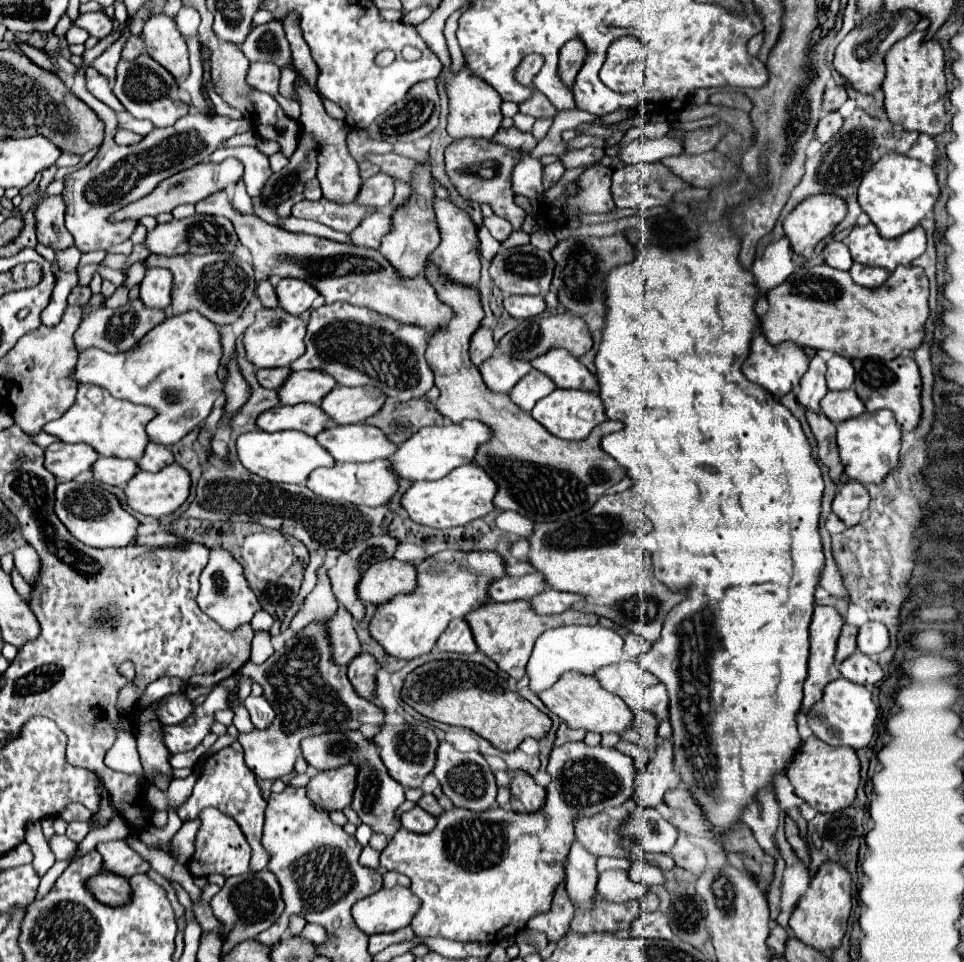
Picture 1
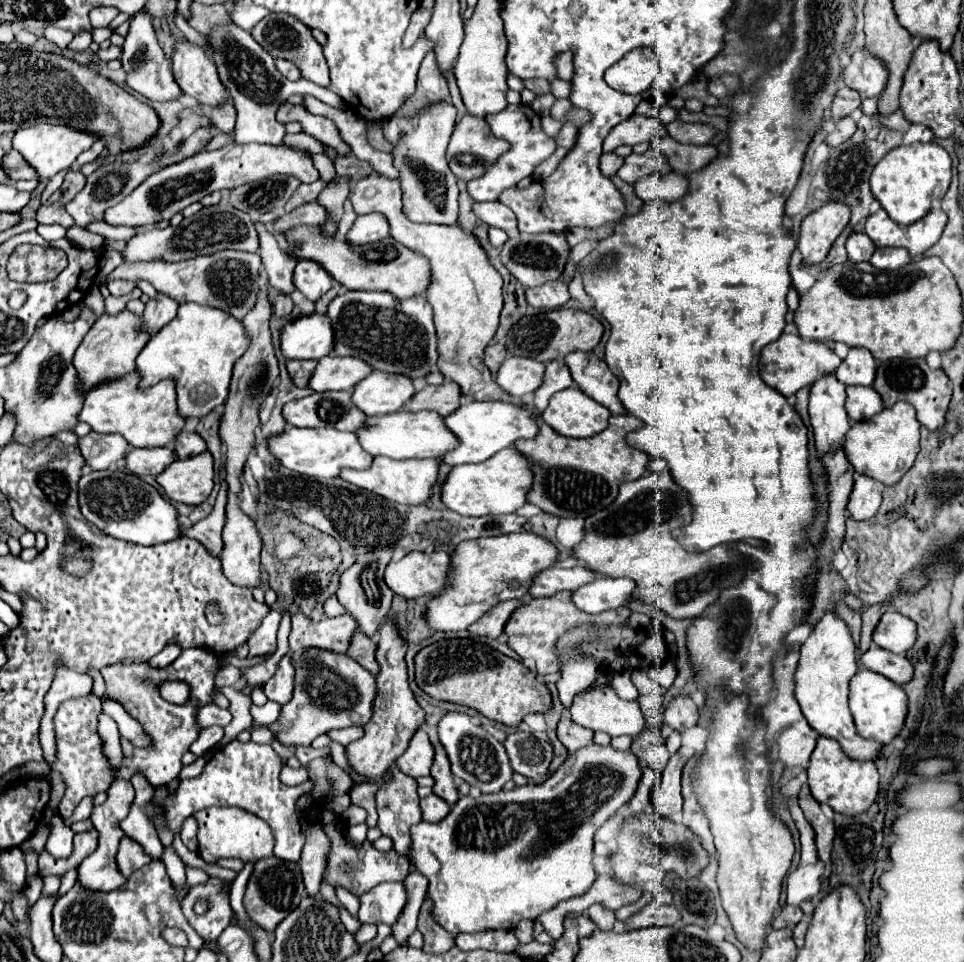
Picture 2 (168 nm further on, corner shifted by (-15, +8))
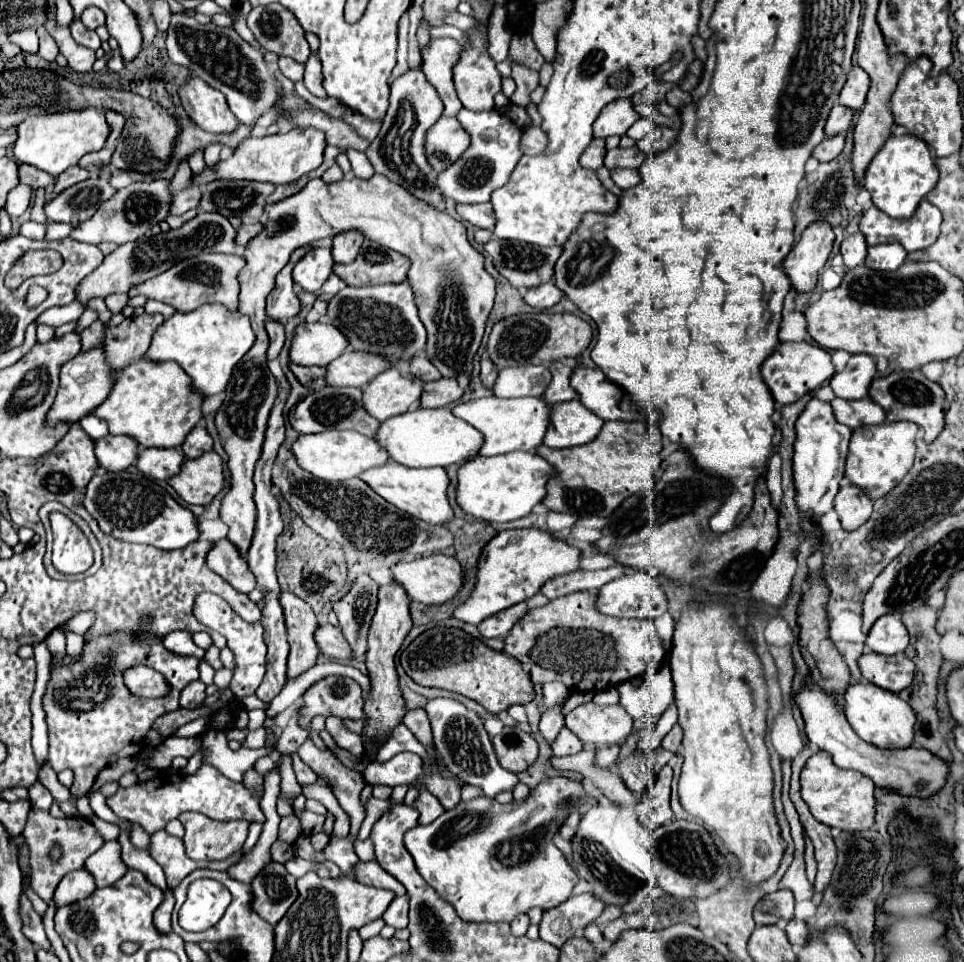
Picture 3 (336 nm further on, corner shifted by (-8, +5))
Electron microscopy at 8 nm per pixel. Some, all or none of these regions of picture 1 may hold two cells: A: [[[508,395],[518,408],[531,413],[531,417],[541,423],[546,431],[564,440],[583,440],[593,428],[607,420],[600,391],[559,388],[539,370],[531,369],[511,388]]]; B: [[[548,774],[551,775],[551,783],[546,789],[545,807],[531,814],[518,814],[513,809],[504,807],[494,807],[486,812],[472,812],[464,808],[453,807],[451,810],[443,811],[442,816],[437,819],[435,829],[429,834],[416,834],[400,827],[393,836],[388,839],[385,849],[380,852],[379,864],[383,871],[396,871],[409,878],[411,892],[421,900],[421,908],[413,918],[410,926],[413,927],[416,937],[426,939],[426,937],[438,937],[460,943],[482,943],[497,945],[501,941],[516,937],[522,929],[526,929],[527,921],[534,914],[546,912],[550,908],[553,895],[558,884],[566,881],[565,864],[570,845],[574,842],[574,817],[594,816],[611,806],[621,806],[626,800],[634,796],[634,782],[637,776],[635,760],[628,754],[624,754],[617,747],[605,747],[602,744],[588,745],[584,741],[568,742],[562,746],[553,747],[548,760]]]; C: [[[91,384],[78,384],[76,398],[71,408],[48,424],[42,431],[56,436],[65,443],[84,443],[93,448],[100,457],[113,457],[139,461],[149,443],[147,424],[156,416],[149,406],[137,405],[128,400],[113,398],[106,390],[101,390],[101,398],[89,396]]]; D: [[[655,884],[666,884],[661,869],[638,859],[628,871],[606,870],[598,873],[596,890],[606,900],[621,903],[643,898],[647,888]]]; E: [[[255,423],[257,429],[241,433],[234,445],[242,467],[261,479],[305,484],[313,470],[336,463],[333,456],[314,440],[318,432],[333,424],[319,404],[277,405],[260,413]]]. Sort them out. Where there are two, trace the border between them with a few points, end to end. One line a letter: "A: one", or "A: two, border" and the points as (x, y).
A: two, border (558, 387), (541, 398), (530, 412)
B: one
C: one
D: two, border (628, 871), (628, 875), (634, 881), (643, 883), (647, 887)
E: two, border (257, 429), (260, 428), (264, 431), (297, 429), (314, 436)

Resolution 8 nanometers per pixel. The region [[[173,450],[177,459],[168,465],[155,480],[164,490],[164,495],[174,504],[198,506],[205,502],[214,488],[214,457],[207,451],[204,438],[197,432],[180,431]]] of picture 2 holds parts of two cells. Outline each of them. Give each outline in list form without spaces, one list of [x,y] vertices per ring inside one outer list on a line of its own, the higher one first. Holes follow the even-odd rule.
[[[180,431],[173,450],[177,454],[177,459],[187,459],[207,451],[207,445],[204,438],[197,432]]]
[[[209,451],[187,459],[176,459],[155,480],[174,504],[198,506],[214,488],[214,457]]]

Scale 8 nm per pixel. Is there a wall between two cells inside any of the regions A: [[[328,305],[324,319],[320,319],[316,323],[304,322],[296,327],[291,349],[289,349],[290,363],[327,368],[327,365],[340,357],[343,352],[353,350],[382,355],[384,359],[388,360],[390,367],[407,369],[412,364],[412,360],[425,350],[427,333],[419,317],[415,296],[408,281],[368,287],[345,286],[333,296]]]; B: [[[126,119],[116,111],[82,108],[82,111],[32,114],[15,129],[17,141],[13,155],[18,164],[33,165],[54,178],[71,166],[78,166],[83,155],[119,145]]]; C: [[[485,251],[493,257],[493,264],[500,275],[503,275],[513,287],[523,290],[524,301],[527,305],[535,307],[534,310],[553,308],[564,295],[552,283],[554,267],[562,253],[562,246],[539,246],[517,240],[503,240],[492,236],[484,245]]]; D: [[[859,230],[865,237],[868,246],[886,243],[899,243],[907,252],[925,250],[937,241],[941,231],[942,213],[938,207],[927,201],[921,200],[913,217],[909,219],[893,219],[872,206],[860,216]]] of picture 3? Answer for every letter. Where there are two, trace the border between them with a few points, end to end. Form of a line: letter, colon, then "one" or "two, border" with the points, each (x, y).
A: two, border (324, 318), (347, 340), (348, 349)
B: two, border (104, 112), (105, 121), (109, 128), (104, 147)
C: two, border (551, 282), (542, 282), (523, 291)
D: one

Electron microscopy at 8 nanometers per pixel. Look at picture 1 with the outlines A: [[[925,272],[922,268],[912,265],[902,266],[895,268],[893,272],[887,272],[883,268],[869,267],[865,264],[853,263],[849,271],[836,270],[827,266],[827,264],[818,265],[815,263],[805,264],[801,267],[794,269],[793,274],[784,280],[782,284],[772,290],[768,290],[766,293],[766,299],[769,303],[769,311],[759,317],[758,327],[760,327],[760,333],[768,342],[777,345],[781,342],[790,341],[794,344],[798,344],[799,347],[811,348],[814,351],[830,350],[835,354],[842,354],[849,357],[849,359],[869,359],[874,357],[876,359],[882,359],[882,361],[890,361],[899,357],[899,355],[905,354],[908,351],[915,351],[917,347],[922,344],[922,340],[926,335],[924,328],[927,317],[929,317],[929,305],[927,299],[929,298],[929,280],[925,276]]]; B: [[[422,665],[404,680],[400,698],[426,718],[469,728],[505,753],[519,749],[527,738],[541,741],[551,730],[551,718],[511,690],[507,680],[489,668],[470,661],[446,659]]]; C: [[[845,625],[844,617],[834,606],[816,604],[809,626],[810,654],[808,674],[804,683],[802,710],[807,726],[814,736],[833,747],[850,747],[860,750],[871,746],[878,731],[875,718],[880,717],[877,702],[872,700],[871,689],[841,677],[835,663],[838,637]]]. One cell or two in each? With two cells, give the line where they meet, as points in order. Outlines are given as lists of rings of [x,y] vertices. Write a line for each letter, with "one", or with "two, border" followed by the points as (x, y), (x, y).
A: two, border (849, 271), (850, 277), (856, 283), (865, 287), (879, 287), (890, 273)
B: one
C: two, border (840, 677), (833, 679), (822, 689), (822, 695), (805, 713)

